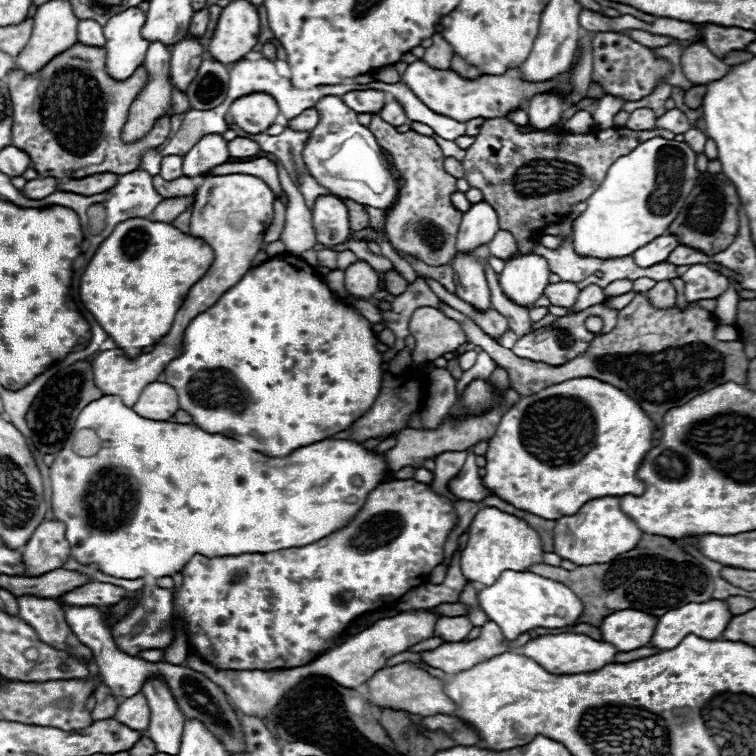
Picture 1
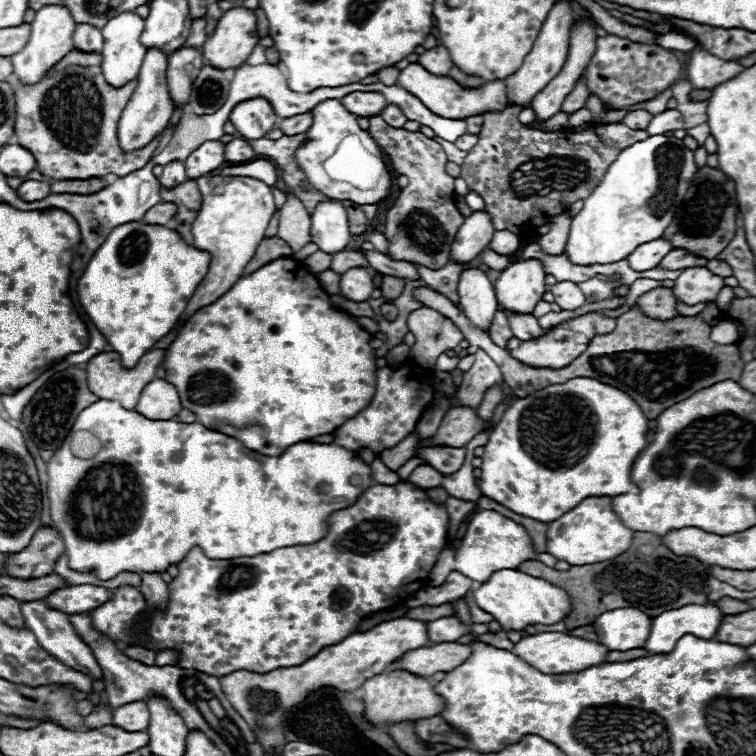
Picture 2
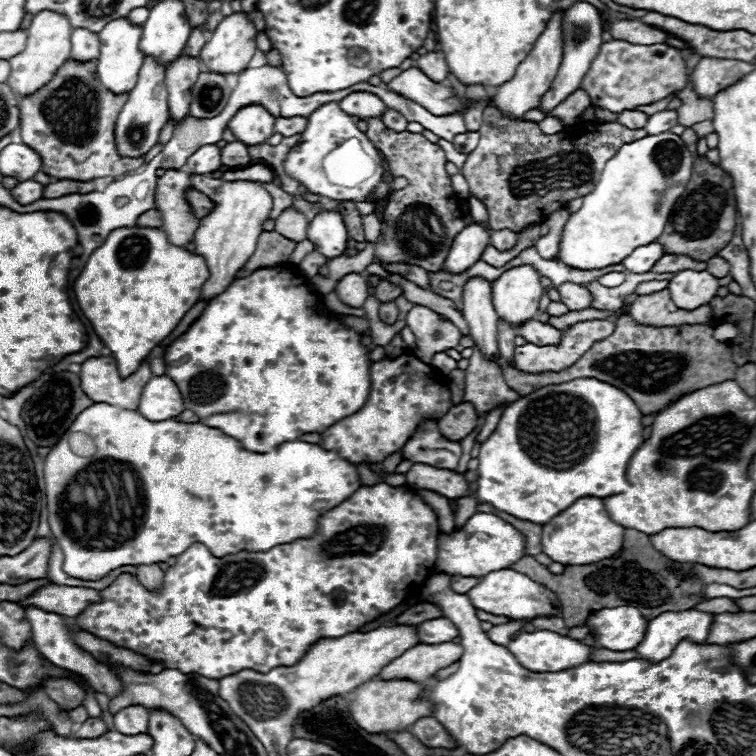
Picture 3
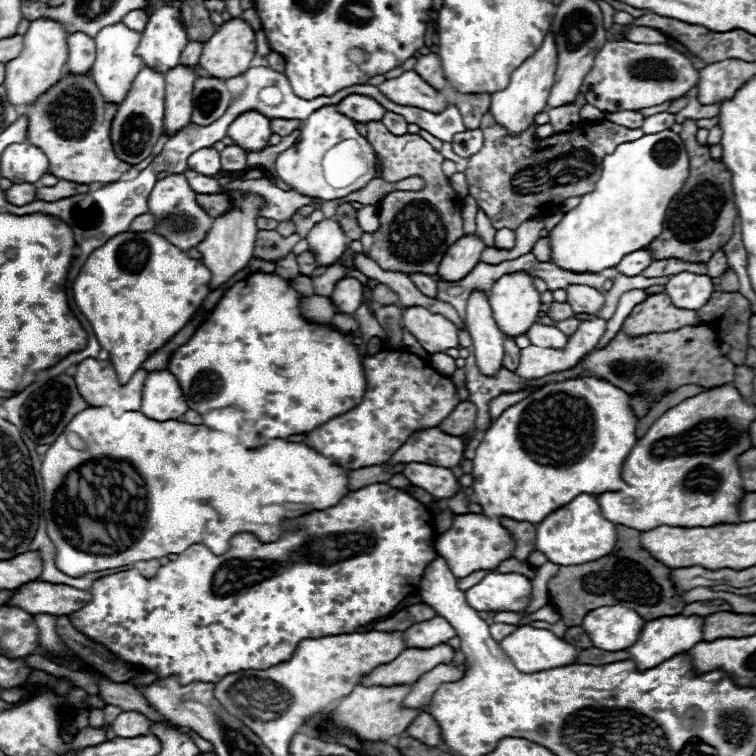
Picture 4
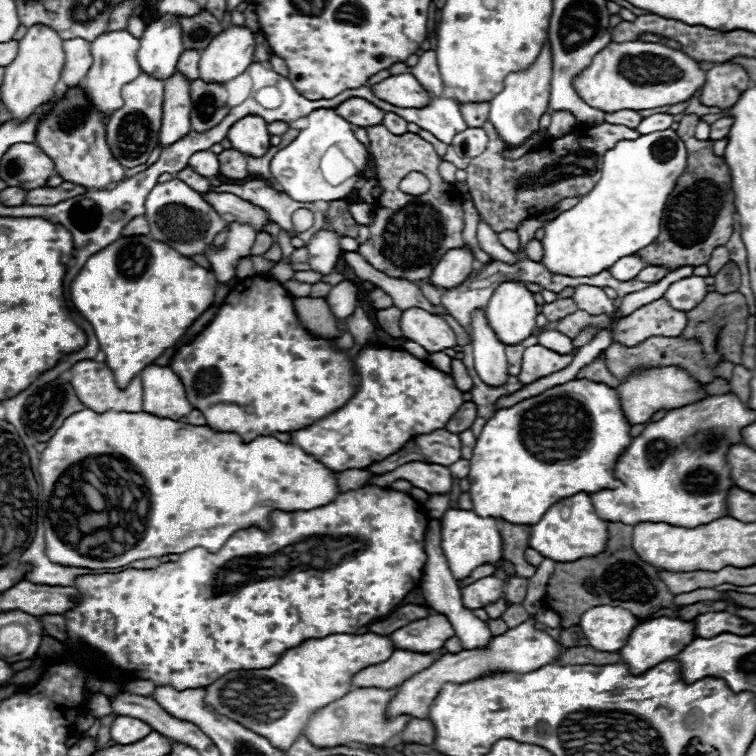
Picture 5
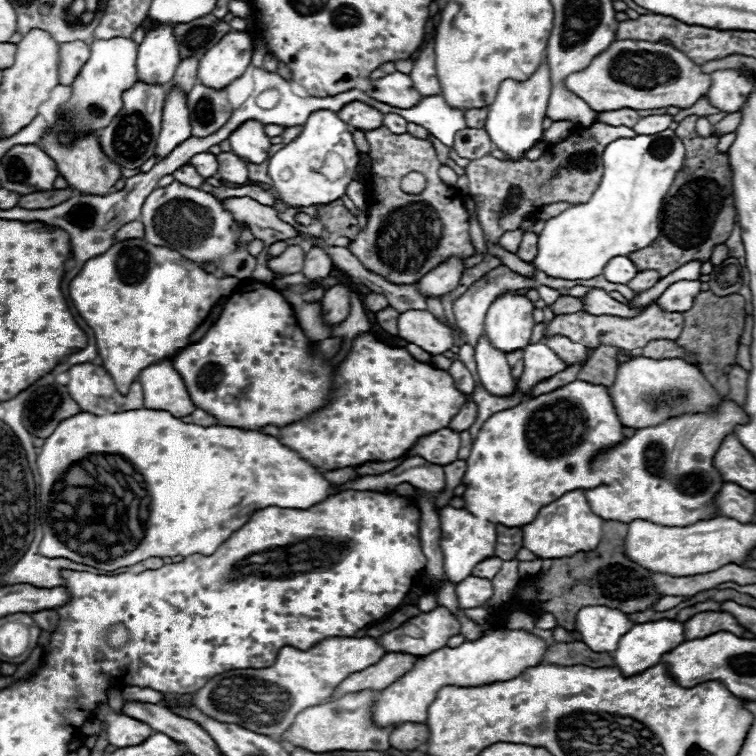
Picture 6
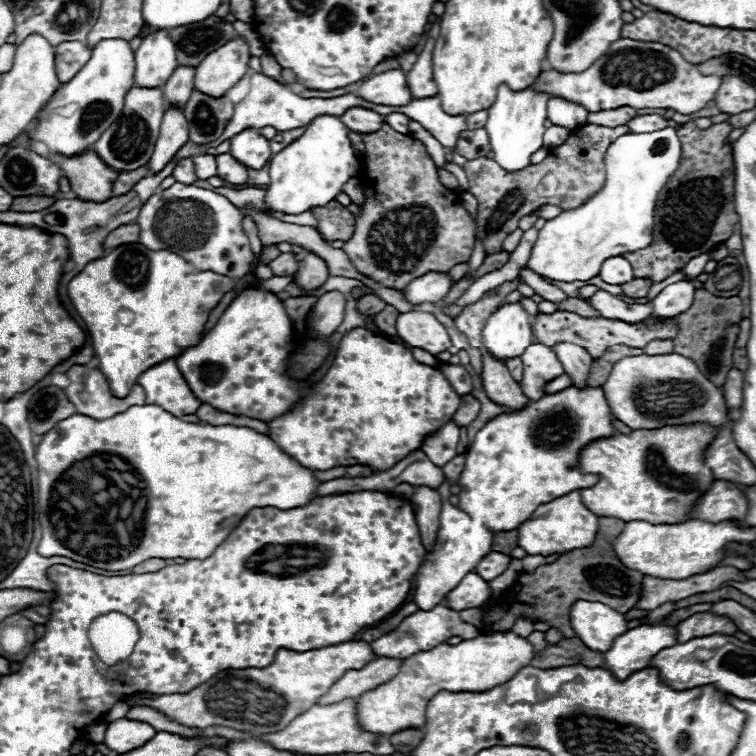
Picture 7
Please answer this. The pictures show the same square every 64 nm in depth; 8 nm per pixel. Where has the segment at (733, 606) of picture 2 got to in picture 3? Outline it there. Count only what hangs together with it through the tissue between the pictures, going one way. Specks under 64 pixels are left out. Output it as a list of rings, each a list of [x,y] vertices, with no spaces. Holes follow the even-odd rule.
[[[712,598],[712,600],[704,600],[698,606],[694,606],[698,610],[704,612],[714,612],[714,614],[722,614],[722,612],[738,612],[738,604],[734,604],[730,598]]]

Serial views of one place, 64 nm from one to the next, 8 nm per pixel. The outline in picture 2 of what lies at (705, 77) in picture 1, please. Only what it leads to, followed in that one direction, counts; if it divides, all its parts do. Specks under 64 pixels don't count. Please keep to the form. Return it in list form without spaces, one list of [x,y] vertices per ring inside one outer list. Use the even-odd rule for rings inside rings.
[[[696,46],[690,50],[690,64],[686,68],[688,80],[694,88],[708,88],[712,90],[716,84],[730,80],[738,72],[742,72],[744,66],[734,60],[720,60],[706,52],[704,48]]]

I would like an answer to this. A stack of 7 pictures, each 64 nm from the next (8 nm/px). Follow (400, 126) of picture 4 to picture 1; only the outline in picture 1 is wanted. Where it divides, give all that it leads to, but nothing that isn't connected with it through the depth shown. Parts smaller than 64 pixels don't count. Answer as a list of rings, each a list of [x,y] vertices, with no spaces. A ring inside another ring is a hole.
[[[388,100],[388,102],[382,106],[382,110],[378,112],[378,116],[380,116],[382,120],[386,120],[388,124],[392,124],[392,126],[402,126],[402,124],[408,122],[408,116],[406,116],[404,108],[402,108],[396,100]]]

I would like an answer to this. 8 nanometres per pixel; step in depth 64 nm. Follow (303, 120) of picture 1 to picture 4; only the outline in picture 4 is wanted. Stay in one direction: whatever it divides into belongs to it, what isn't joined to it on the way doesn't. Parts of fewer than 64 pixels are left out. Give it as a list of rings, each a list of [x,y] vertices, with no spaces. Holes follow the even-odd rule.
[[[272,120],[270,128],[272,128],[272,132],[274,132],[274,134],[288,136],[288,134],[292,134],[292,132],[296,130],[298,122],[300,122],[300,120]]]

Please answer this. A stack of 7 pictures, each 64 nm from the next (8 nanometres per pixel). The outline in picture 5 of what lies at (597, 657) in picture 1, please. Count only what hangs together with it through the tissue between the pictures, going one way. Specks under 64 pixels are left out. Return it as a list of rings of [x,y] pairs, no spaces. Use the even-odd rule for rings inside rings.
[[[530,618],[524,624],[520,624],[516,628],[510,628],[506,634],[492,638],[492,644],[490,644],[488,650],[462,650],[460,654],[446,654],[440,660],[436,660],[430,668],[418,672],[416,676],[412,676],[404,684],[400,684],[398,686],[400,692],[390,702],[388,714],[390,716],[410,714],[414,718],[426,718],[432,700],[436,698],[442,684],[446,684],[446,682],[462,684],[462,682],[468,682],[472,678],[478,678],[480,674],[484,674],[488,670],[512,670],[512,672],[518,672],[518,674],[526,674],[526,672],[538,670],[546,664],[558,662],[558,658],[564,650],[566,650],[566,646],[562,646],[550,634],[546,634],[544,630],[536,630],[532,626],[532,618]]]

